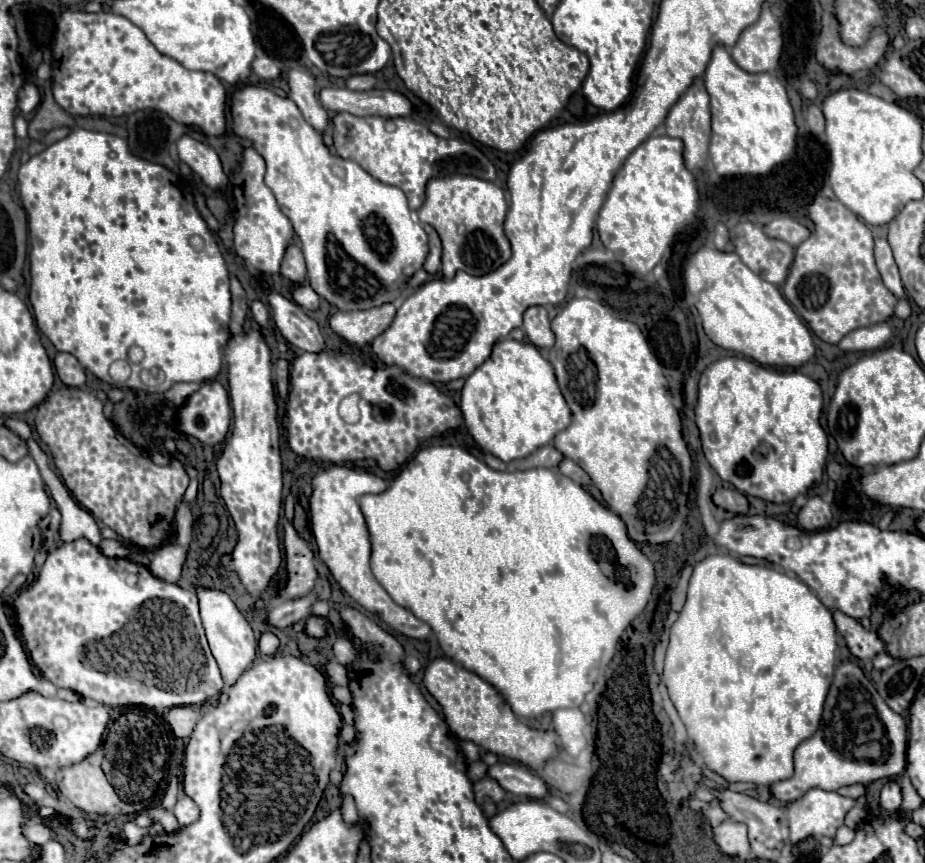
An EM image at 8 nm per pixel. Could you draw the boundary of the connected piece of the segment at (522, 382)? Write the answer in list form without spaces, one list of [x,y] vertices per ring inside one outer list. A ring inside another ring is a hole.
[[[510,338],[498,340],[492,356],[466,378],[460,392],[460,412],[474,442],[502,462],[526,458],[536,448],[550,444],[572,420],[552,364],[534,344]]]

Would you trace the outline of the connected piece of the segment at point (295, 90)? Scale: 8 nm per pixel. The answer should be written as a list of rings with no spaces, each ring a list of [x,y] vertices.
[[[290,68],[290,70],[286,70],[286,80],[290,86],[288,96],[290,96],[290,100],[296,102],[304,120],[308,124],[312,124],[318,132],[324,132],[324,128],[328,124],[328,114],[316,98],[314,78],[308,72],[304,72],[303,69]]]

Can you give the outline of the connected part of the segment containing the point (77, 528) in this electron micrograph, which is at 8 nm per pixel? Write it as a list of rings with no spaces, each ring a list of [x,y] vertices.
[[[30,438],[26,444],[28,444],[28,450],[30,450],[32,458],[36,460],[36,464],[40,468],[40,474],[42,474],[46,486],[50,488],[50,494],[56,500],[56,506],[62,514],[62,524],[60,524],[60,532],[58,532],[60,540],[74,542],[78,538],[88,538],[92,544],[98,546],[102,542],[102,534],[100,534],[100,528],[98,528],[94,516],[86,508],[82,508],[72,498],[68,488],[58,480],[58,476],[48,466],[46,454],[40,448],[40,444],[34,438]]]

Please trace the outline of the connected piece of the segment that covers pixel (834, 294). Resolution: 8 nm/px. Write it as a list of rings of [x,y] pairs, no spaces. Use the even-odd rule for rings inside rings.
[[[816,196],[814,202],[808,206],[808,216],[814,222],[814,230],[810,232],[808,240],[818,240],[818,242],[802,242],[796,248],[792,268],[788,272],[786,282],[782,284],[782,294],[792,304],[796,314],[806,320],[806,324],[820,340],[830,344],[838,344],[852,330],[890,320],[898,298],[892,292],[888,292],[888,288],[880,278],[874,260],[874,240],[868,226],[834,198]]]

